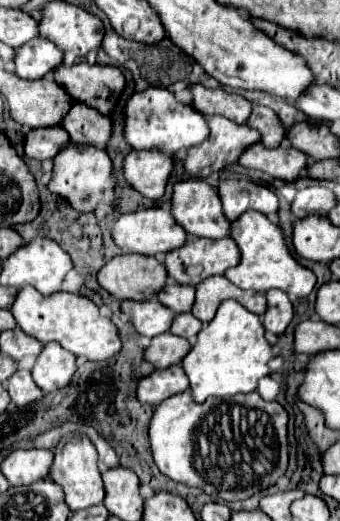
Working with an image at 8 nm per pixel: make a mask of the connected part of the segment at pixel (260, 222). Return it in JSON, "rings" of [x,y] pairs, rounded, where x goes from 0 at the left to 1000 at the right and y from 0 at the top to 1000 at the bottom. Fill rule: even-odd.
{"rings":[[[724,405],[706,420],[682,424],[682,459],[706,474],[712,501],[706,512],[665,520],[665,532],[706,555],[741,555],[782,562],[794,555],[829,555],[853,570],[906,570],[929,551],[929,528],[882,509],[841,470],[829,440],[794,417],[759,405]]]}

